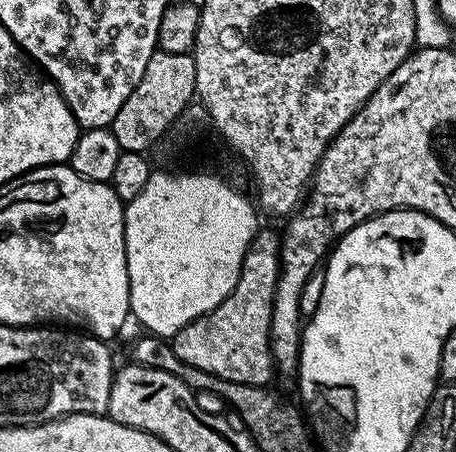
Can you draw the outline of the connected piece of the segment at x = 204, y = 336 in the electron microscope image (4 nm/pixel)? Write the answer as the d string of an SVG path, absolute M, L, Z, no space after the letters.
M261 228L256 234L256 238L250 243L250 247L244 256L242 263L242 271L238 275L238 283L234 287L232 294L227 297L222 304L216 309L210 310L197 321L191 321L186 327L182 327L178 332L170 338L170 344L174 355L178 355L178 359L182 359L182 363L190 363L190 367L198 367L198 371L206 371L215 377L226 379L230 383L246 383L247 385L267 386L268 380L274 377L274 366L272 364L272 348L270 347L270 327L272 326L272 308L274 307L274 295L276 294L276 284L278 283L278 275L280 274L280 243L281 238L276 237L270 230Z

